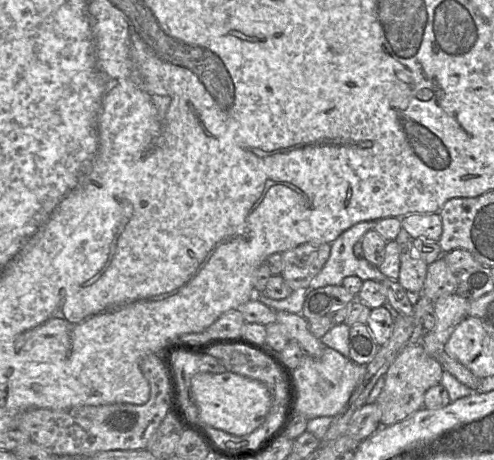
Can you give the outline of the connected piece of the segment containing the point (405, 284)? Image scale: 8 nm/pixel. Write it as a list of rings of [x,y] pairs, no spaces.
[[[401,229],[396,242],[400,248],[398,282],[411,295],[420,295],[424,288],[428,264],[420,257],[413,245],[414,238]]]

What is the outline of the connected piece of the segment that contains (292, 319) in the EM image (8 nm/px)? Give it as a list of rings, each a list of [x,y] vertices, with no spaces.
[[[275,311],[276,322],[280,324],[289,340],[295,341],[305,355],[321,357],[325,345],[310,331],[309,322],[301,314]]]

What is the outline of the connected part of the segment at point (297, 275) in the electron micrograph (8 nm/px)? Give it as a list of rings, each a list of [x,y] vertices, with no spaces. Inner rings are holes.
[[[304,243],[282,252],[281,276],[293,291],[308,287],[327,262],[330,251],[331,243]]]

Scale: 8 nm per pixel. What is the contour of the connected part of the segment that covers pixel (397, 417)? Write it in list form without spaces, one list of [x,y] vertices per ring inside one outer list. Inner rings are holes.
[[[422,344],[406,346],[394,359],[384,375],[384,386],[376,399],[381,410],[381,426],[389,426],[406,419],[424,408],[425,392],[440,384],[443,368],[436,359],[428,355]]]

